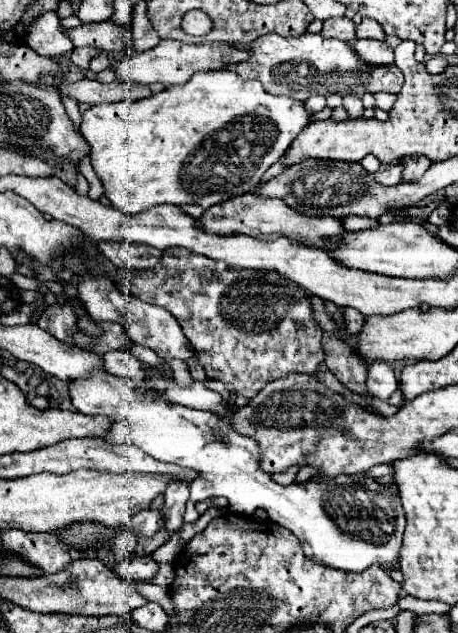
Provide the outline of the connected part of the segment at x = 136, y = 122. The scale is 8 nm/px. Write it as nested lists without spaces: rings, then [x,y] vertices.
[[[211,70],[211,72],[197,72],[197,74],[193,74],[193,78],[187,84],[169,86],[163,92],[153,94],[153,96],[143,98],[143,100],[137,100],[137,102],[121,100],[121,102],[113,102],[113,104],[91,106],[89,110],[83,112],[81,124],[83,124],[83,136],[91,146],[93,168],[105,186],[105,196],[123,214],[137,214],[141,210],[149,210],[149,208],[159,206],[159,204],[177,204],[177,206],[201,204],[203,208],[209,208],[211,204],[223,202],[225,198],[233,198],[233,196],[251,192],[261,182],[265,170],[285,154],[285,150],[289,148],[293,138],[297,138],[297,134],[309,124],[309,114],[305,112],[303,102],[299,102],[299,100],[287,98],[287,96],[275,98],[275,96],[267,94],[259,80],[243,80],[237,72],[231,72],[231,70]]]

